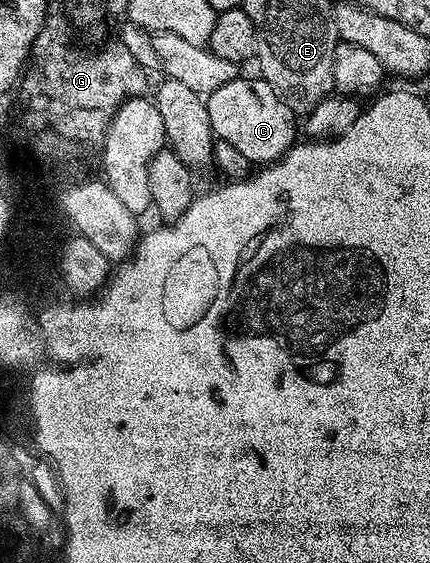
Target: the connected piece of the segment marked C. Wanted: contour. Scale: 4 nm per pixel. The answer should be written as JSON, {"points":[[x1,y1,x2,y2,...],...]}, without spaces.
{"points":[[239,78,228,82,210,93,206,103,213,137,234,146,252,166,267,166,282,159,297,143,298,116,263,78,255,79]]}

